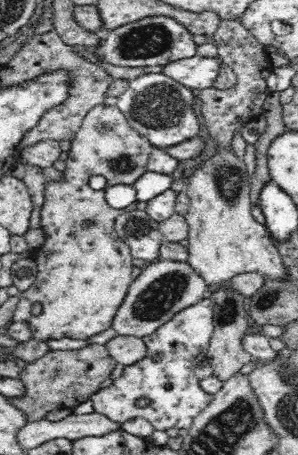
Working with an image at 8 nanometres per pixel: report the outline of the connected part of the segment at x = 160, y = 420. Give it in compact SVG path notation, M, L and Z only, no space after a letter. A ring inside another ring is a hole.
M211 297L201 299L187 308L178 310L165 324L156 328L156 332L141 337L147 346L145 356L132 365L124 366L122 375L112 380L112 385L100 388L90 397L93 410L106 416L111 422L121 424L131 418L141 417L148 420L154 430L167 428L189 428L193 419L211 402L212 395L201 390L199 378L195 375L195 367L208 352L212 335L214 334L214 306ZM140 396L151 398L152 403L144 408L135 407L134 401Z

